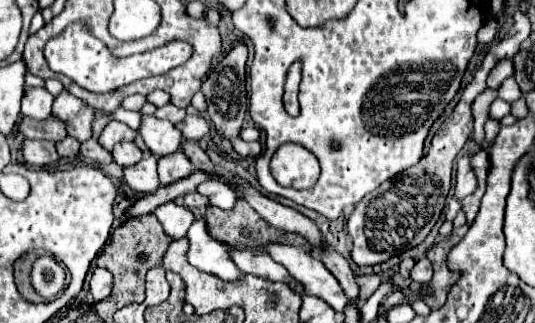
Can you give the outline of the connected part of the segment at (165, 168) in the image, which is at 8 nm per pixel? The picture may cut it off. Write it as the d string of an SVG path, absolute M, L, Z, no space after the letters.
M183 151L171 153L169 157L159 157L159 181L161 181L161 185L171 185L179 179L185 179L193 171L195 171L195 167Z

